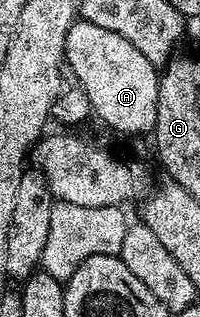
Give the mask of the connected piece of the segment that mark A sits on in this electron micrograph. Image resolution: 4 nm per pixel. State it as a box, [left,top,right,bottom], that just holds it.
[65,20,160,135]

